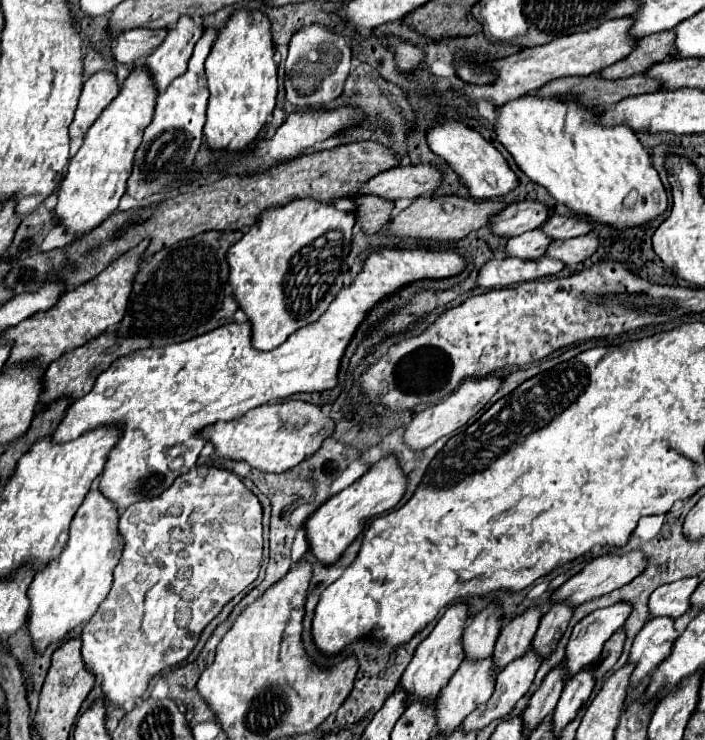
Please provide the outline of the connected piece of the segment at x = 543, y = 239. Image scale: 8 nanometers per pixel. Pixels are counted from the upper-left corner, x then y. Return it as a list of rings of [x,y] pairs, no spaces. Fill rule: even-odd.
[[[533,229],[523,235],[511,237],[507,241],[505,253],[507,257],[517,257],[517,259],[539,259],[543,257],[549,243],[551,239],[541,229]]]

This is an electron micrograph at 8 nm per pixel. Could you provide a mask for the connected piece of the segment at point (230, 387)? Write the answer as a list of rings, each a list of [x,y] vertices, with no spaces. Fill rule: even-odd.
[[[377,251],[365,261],[363,271],[355,281],[339,291],[337,299],[317,323],[295,331],[273,351],[253,349],[249,323],[227,323],[183,343],[133,351],[131,355],[119,357],[103,371],[91,393],[69,405],[51,439],[53,443],[73,441],[103,425],[117,425],[121,429],[121,437],[107,455],[107,463],[99,475],[99,491],[119,513],[123,513],[137,501],[159,497],[175,481],[179,473],[169,469],[173,459],[173,455],[169,455],[171,451],[179,449],[179,455],[183,455],[183,473],[195,465],[205,447],[205,439],[199,439],[195,435],[197,431],[215,421],[239,419],[249,409],[273,399],[335,387],[341,355],[357,325],[375,303],[395,293],[405,283],[457,275],[463,267],[465,261],[453,251]]]

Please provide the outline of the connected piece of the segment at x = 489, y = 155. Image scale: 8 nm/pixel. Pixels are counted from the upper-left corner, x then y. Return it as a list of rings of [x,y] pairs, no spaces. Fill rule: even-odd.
[[[443,121],[429,129],[427,143],[435,155],[439,155],[459,177],[459,181],[469,189],[469,195],[475,199],[495,199],[511,193],[519,187],[517,175],[511,171],[505,157],[487,143],[477,131],[469,129],[457,121]]]

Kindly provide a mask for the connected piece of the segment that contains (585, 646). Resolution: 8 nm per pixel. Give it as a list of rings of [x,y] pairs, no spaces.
[[[617,603],[589,613],[573,627],[571,639],[567,643],[565,659],[563,659],[565,679],[575,677],[579,671],[593,665],[599,659],[603,643],[619,627],[623,627],[629,613],[631,613],[629,603]]]

